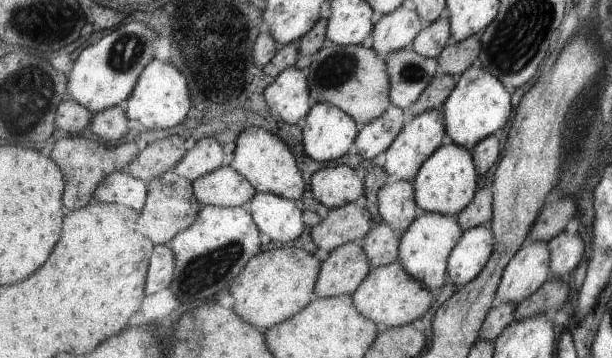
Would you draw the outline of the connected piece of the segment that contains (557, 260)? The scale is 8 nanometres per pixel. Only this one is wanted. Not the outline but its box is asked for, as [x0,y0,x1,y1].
[548,233,585,280]

